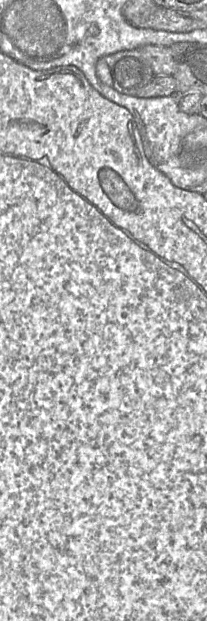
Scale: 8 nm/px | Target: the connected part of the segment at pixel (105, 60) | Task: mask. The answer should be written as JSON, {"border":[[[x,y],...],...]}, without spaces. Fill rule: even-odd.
{"border":[[[140,48],[101,57],[96,63],[96,73],[104,84],[131,96],[136,95],[155,76]]]}

